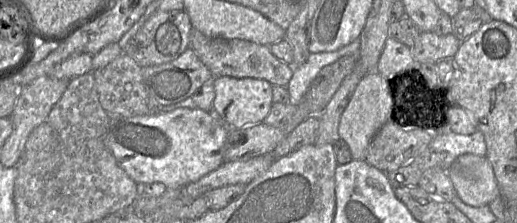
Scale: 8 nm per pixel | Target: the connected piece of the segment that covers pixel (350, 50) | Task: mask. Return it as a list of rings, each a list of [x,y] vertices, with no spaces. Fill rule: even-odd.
[[[357,39],[335,51],[310,53],[305,63],[293,69],[292,78],[286,86],[290,97],[289,103],[297,107],[322,68],[344,56],[358,55],[360,45],[361,41]]]

